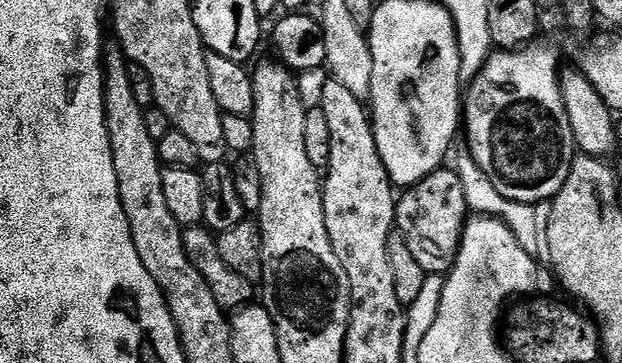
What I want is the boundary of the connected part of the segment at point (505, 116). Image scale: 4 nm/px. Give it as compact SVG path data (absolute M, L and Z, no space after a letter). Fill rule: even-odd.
M528 45L523 49L515 51L493 50L488 60L484 62L484 67L480 70L476 78L471 82L472 93L470 95L470 103L466 105L466 127L468 123L468 147L467 150L474 157L474 161L482 169L482 173L486 173L486 177L490 177L490 181L494 181L494 189L498 189L498 193L502 193L502 197L510 197L510 201L518 201L519 203L538 204L551 200L562 189L562 185L566 185L566 181L572 172L572 166L578 154L576 146L576 138L574 137L574 129L570 129L570 117L566 113L566 105L562 101L562 89L560 88L560 77L562 74L562 66L560 67L560 55L552 47L536 47L537 45Z

